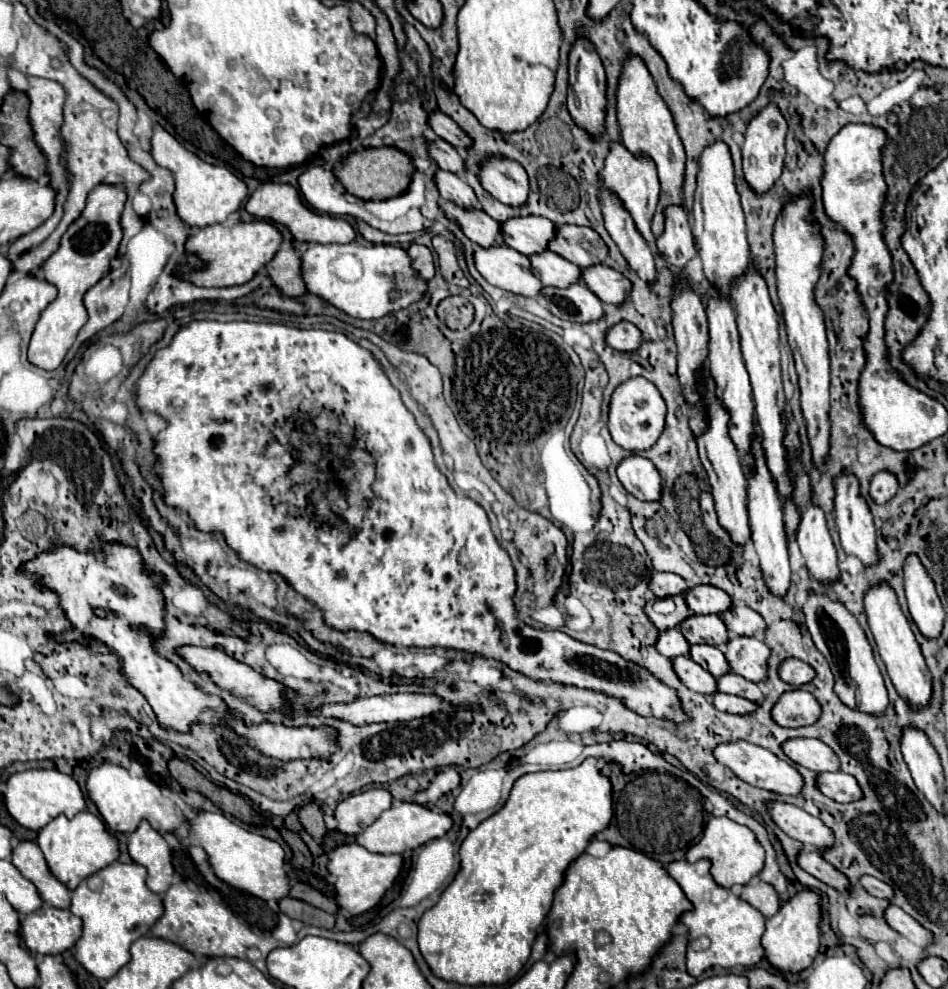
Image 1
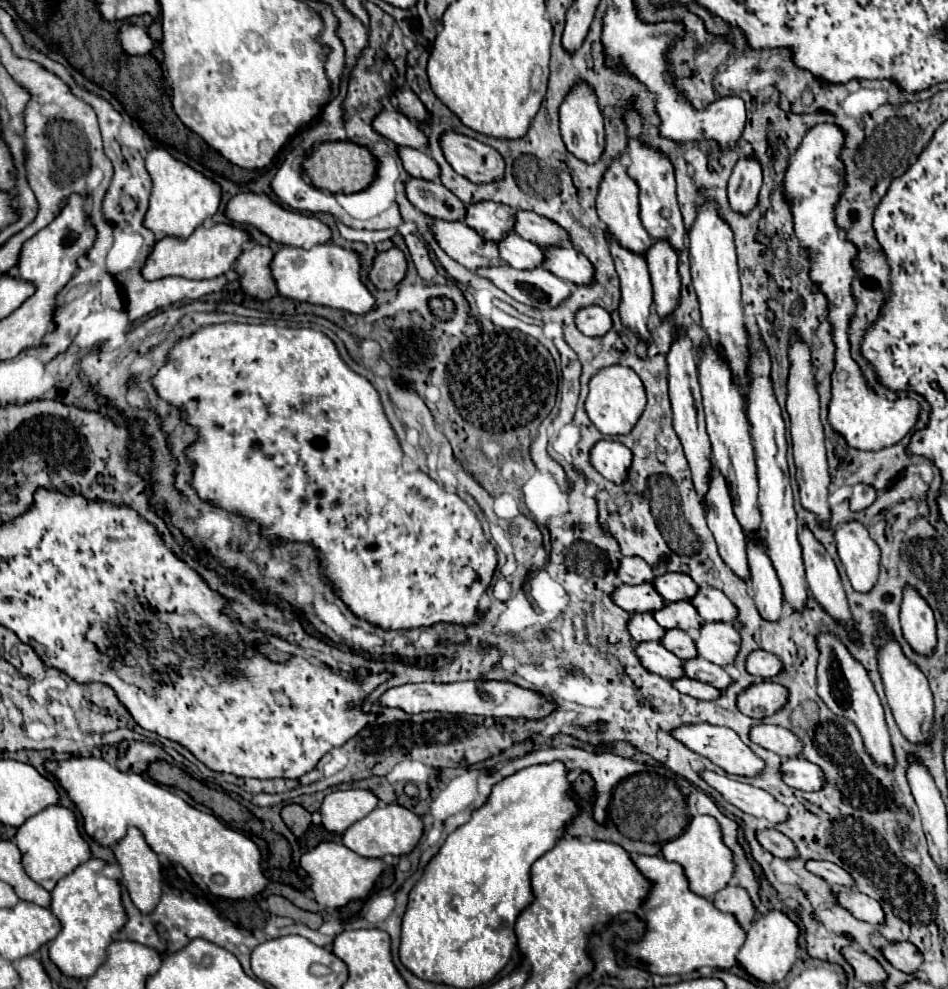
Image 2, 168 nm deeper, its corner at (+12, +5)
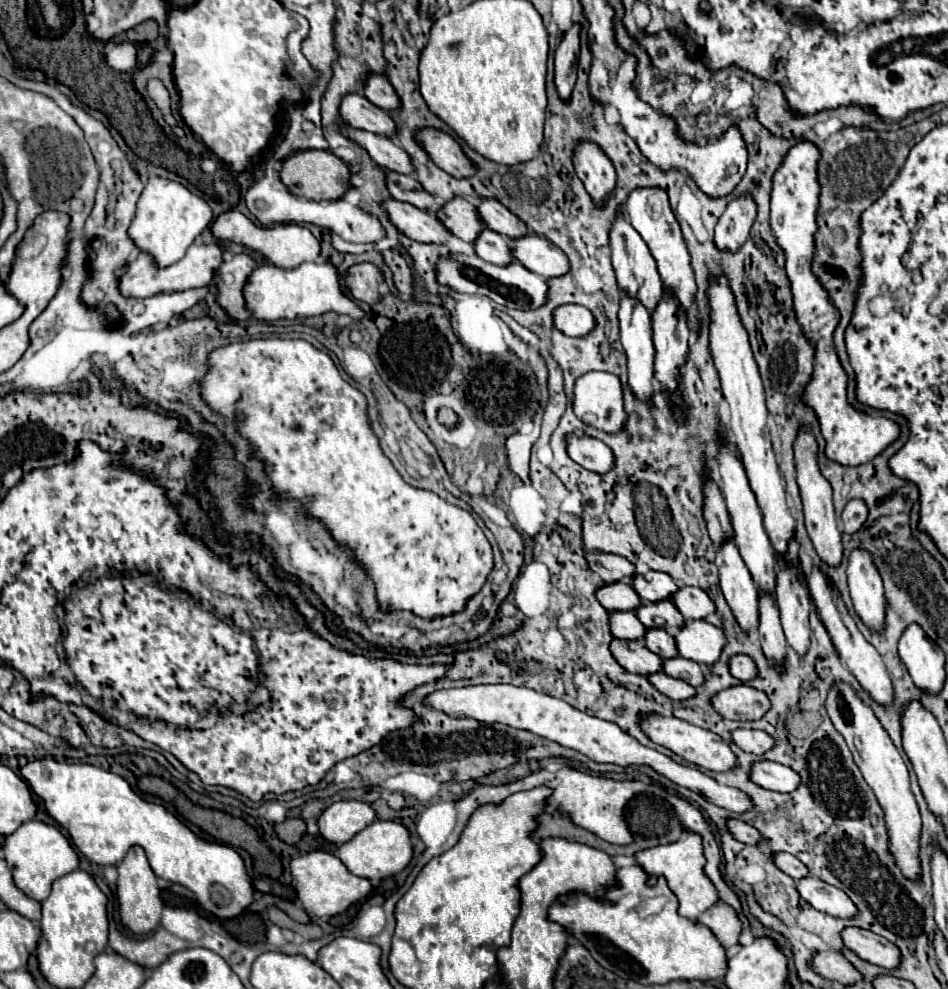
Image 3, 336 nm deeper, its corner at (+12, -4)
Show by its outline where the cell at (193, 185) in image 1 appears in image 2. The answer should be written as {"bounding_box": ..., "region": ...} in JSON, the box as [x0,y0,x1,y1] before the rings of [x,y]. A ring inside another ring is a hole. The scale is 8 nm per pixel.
{"bounding_box":[144,148,220,238],"region":[[[154,148],[146,156],[146,170],[152,178],[150,206],[144,216],[144,226],[160,236],[188,238],[194,228],[202,226],[204,220],[216,214],[220,206],[220,186],[200,172],[192,170],[180,160],[174,160],[166,150]]]}

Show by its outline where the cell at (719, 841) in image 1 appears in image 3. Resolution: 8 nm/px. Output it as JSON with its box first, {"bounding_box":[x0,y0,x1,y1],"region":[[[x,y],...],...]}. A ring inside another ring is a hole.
{"bounding_box":[636,831,718,919],"region":[[[686,831],[684,837],[676,843],[658,845],[658,847],[640,851],[640,853],[636,853],[636,861],[640,867],[644,867],[648,871],[650,885],[656,883],[656,875],[664,875],[668,879],[670,889],[676,893],[676,897],[680,901],[678,913],[688,919],[696,919],[700,913],[704,913],[708,907],[712,907],[718,901],[718,889],[704,873],[706,857],[704,857],[704,847],[702,847],[702,835],[698,835],[698,833]]]}

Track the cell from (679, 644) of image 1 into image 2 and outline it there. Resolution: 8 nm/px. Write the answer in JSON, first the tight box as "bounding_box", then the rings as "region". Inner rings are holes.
{"bounding_box":[628,612,664,642],"region":[[[650,612],[632,614],[628,620],[628,632],[632,640],[646,642],[646,640],[660,640],[664,636],[664,628],[658,626],[654,616]]]}

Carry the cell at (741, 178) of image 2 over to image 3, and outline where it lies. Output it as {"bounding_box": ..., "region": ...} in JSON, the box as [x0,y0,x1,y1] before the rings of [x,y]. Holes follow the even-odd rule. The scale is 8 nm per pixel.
{"bounding_box":[714,193,756,251],"region":[[[750,193],[732,199],[716,225],[714,235],[716,247],[736,251],[748,239],[754,219],[756,219],[756,203]]]}

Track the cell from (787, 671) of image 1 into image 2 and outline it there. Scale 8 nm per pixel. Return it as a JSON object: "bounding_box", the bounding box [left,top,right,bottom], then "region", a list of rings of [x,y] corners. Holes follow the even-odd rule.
{"bounding_box":[746,650,782,678],"region":[[[754,650],[748,654],[746,658],[746,670],[752,674],[752,676],[760,676],[760,678],[772,678],[780,672],[782,664],[780,660],[770,654],[770,652],[764,652],[764,650]]]}

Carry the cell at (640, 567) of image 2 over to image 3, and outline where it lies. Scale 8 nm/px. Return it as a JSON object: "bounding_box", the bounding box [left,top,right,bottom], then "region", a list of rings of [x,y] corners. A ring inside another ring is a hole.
{"bounding_box":[586,553,636,583],"region":[[[586,553],[590,569],[604,581],[604,583],[620,583],[630,581],[636,575],[636,567],[620,557],[610,553]]]}

